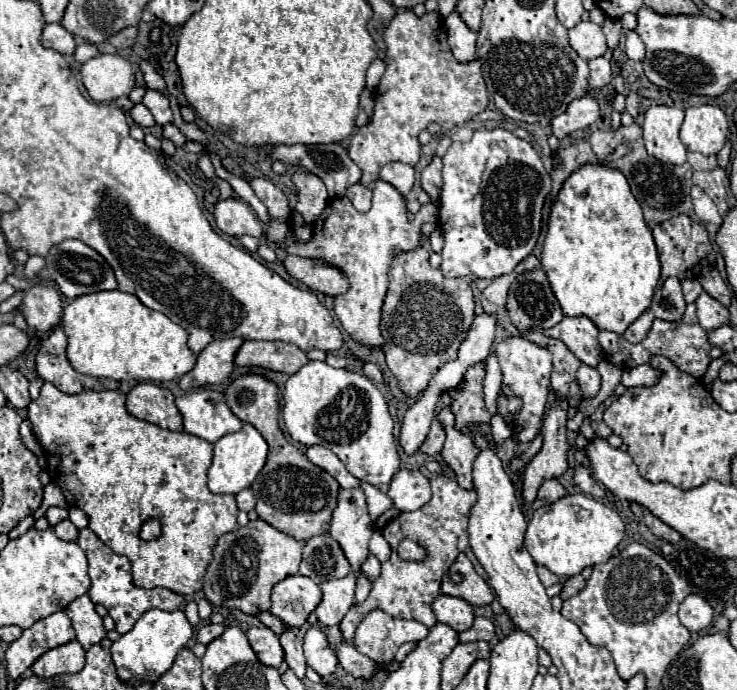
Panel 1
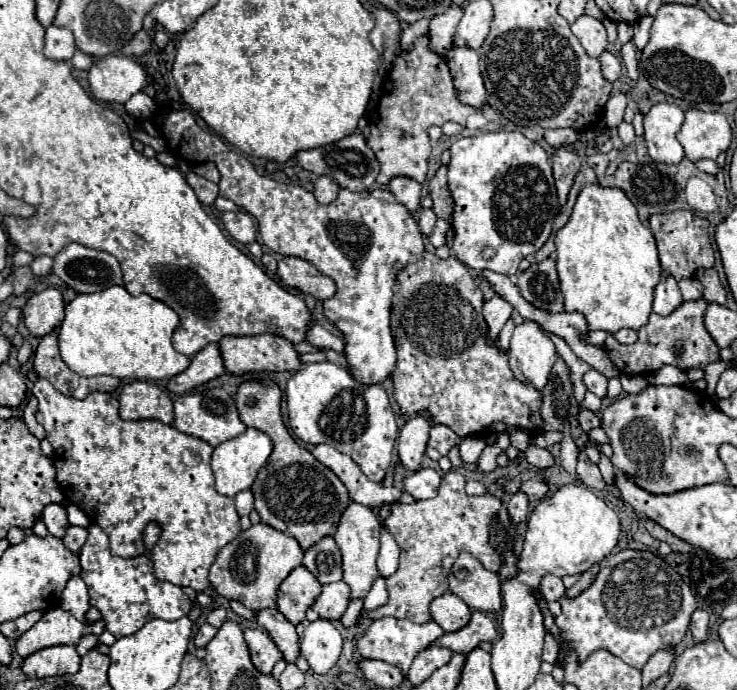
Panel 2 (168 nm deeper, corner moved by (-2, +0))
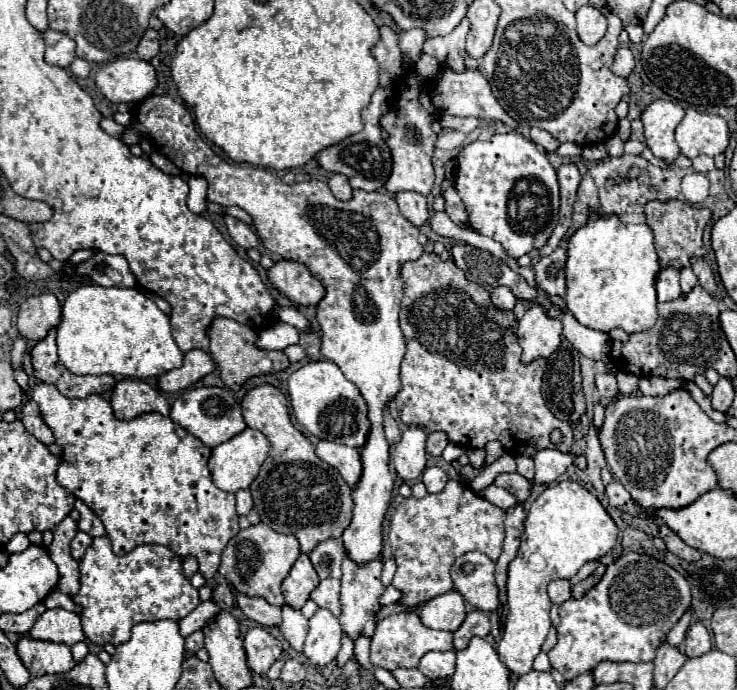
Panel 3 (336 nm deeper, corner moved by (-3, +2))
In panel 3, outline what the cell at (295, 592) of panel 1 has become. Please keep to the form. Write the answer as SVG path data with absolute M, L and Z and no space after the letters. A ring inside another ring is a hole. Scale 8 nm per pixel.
M300 555L298 561L292 565L288 577L282 581L282 595L286 605L292 609L302 609L302 605L308 601L310 593L318 585L318 575L308 559L308 555Z

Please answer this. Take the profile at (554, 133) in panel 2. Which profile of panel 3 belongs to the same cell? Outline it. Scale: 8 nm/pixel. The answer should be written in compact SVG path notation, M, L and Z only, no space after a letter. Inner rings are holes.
M532 129L530 131L530 139L536 143L536 145L540 145L544 151L548 151L548 153L554 153L558 147L560 147L560 141L556 141L548 131L544 131L544 129Z

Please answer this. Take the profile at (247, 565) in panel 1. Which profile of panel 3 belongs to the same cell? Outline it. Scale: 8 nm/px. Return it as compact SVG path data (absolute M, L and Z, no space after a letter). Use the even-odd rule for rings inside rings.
M256 523L256 525L250 525L248 529L242 529L236 537L232 537L232 541L228 543L228 547L222 553L218 573L238 593L248 595L248 597L262 597L270 605L282 607L284 597L282 597L280 585L298 557L300 557L300 545L298 545L296 537L280 535L274 529L270 529L268 525Z

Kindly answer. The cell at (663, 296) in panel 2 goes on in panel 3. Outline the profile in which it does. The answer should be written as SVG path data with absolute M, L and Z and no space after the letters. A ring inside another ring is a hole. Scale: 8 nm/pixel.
M666 267L658 273L656 279L656 291L658 291L658 303L674 301L676 297L682 295L680 291L680 281L678 281L678 271L674 267Z

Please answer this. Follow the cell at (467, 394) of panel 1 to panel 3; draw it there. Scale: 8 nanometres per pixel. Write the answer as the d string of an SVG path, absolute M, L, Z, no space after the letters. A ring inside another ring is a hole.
M424 253L416 261L402 265L404 297L400 303L400 329L406 339L406 355L400 367L402 389L396 395L400 419L406 425L420 425L428 431L444 431L448 439L464 449L484 447L488 441L500 441L508 455L534 457L540 449L570 451L574 439L566 421L560 421L546 407L542 397L542 375L546 359L536 359L528 365L520 363L520 345L516 341L516 319L512 311L500 311L488 301L488 291L466 279L466 273L452 259L442 261L436 253ZM560 429L562 443L554 445L550 433Z

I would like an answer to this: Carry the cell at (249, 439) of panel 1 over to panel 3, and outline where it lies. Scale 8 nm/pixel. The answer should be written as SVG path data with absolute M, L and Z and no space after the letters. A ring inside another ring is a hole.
M244 429L236 437L232 437L226 443L214 447L212 457L208 461L214 485L222 491L228 491L228 493L236 493L240 489L246 489L256 479L264 459L268 457L268 451L270 451L268 439L260 431L254 431L254 429Z

